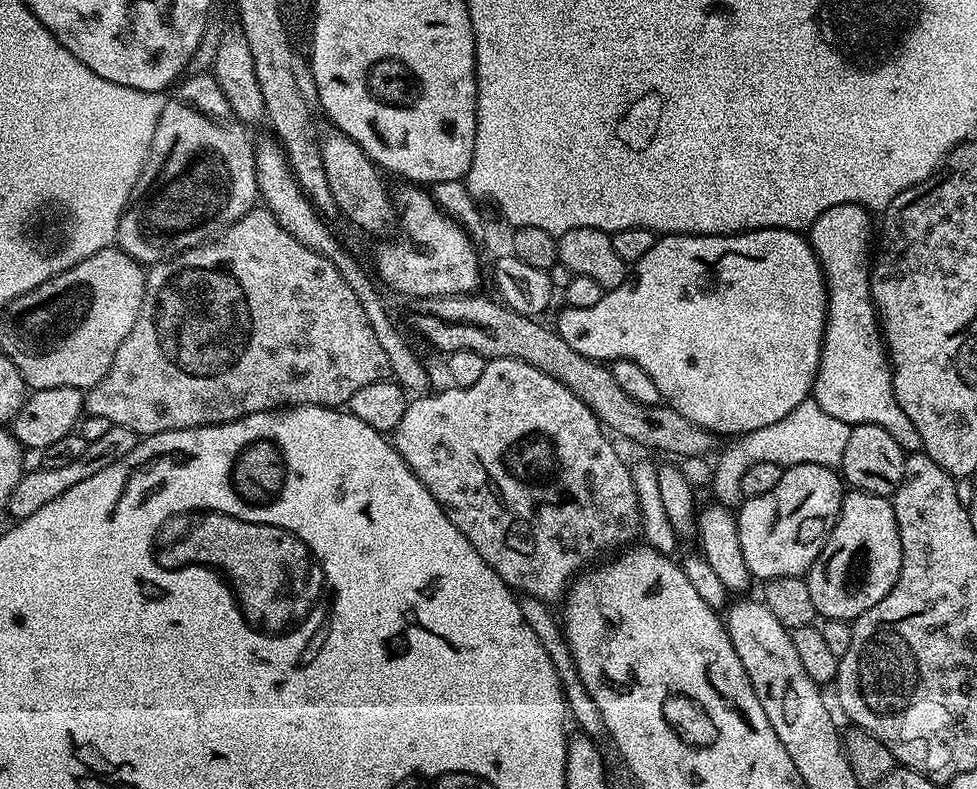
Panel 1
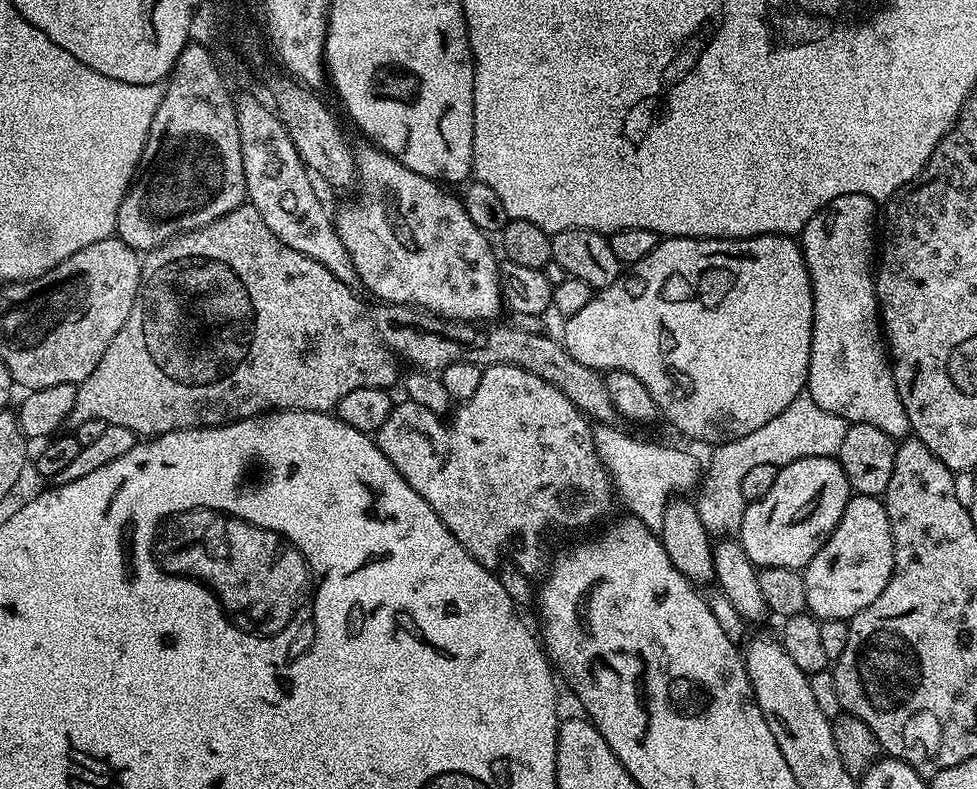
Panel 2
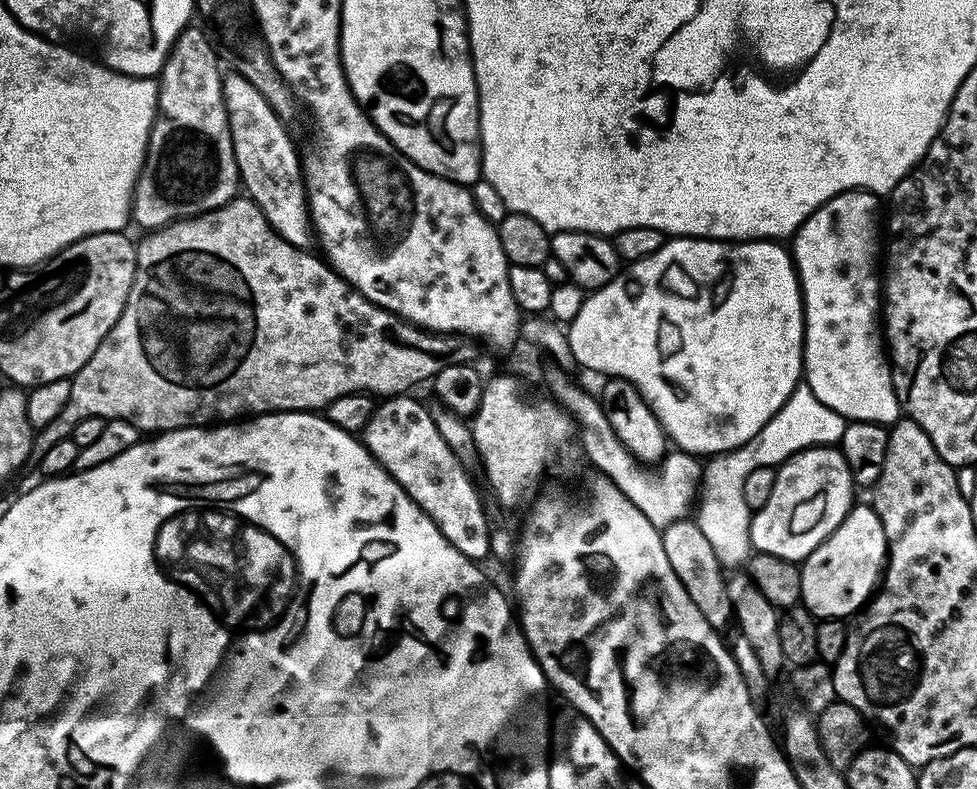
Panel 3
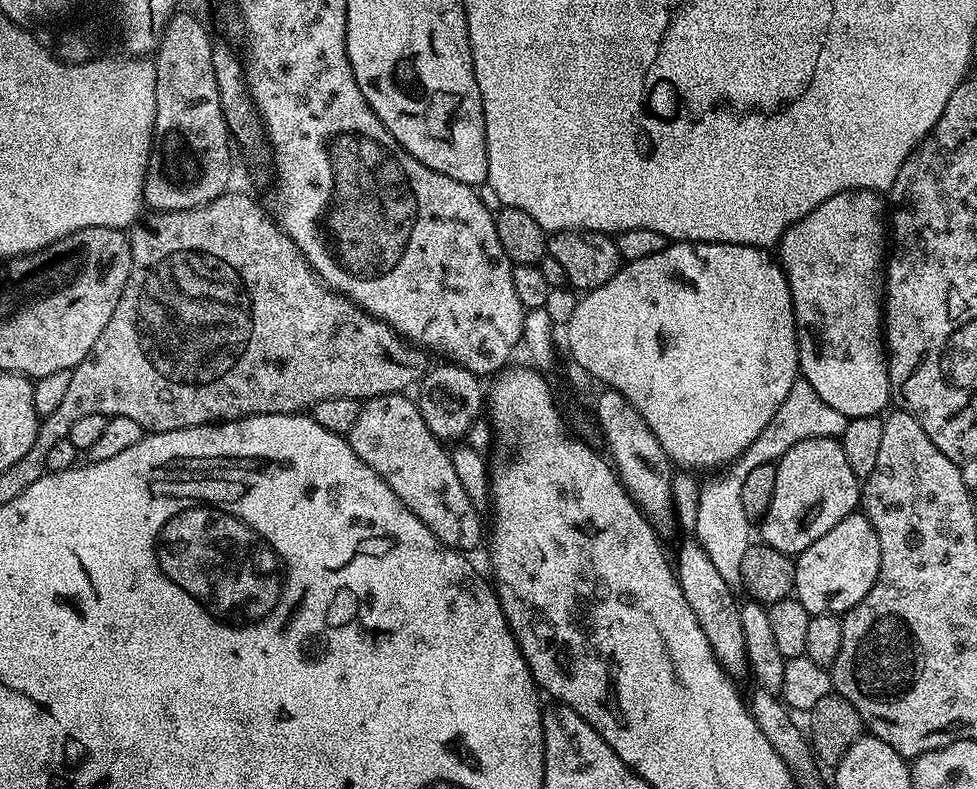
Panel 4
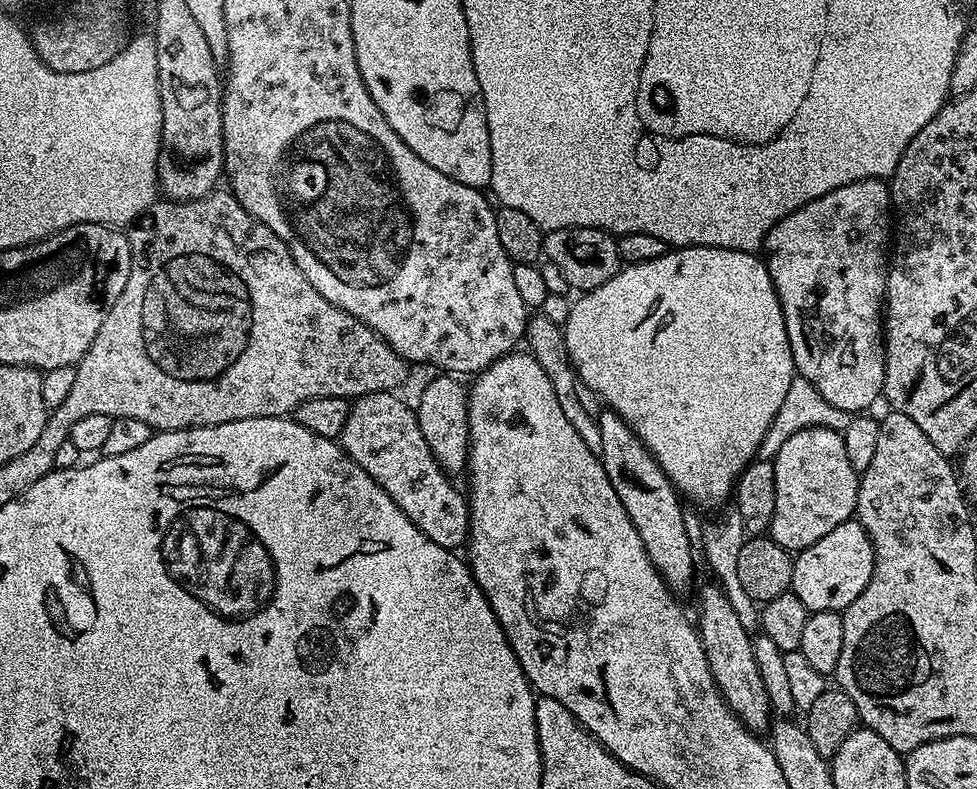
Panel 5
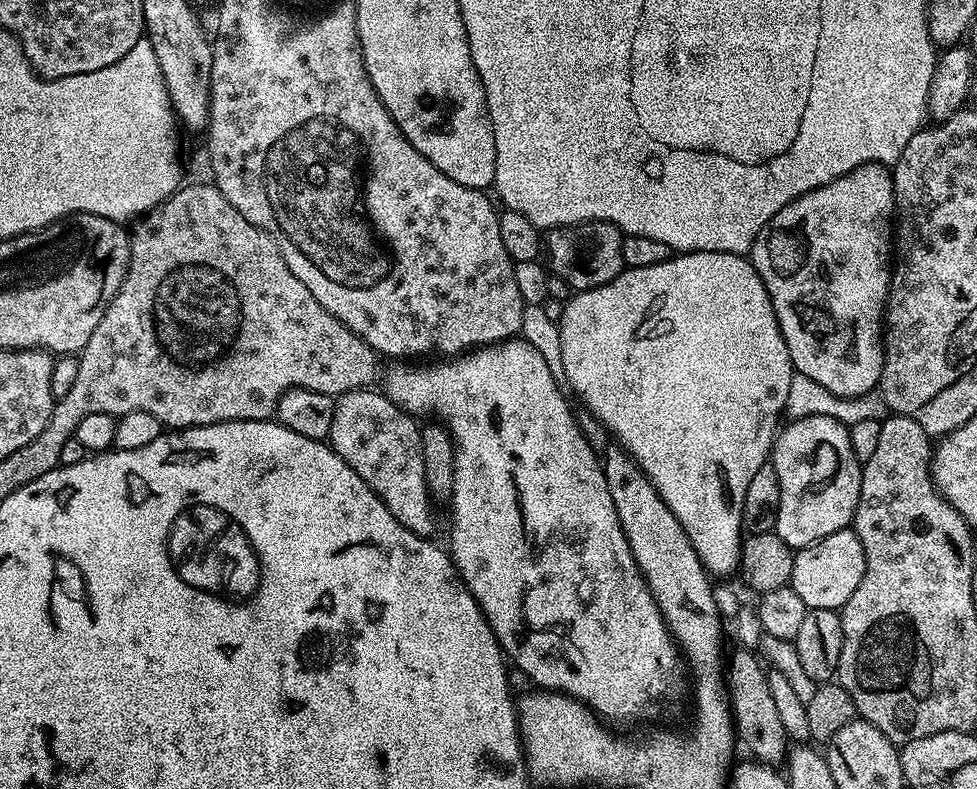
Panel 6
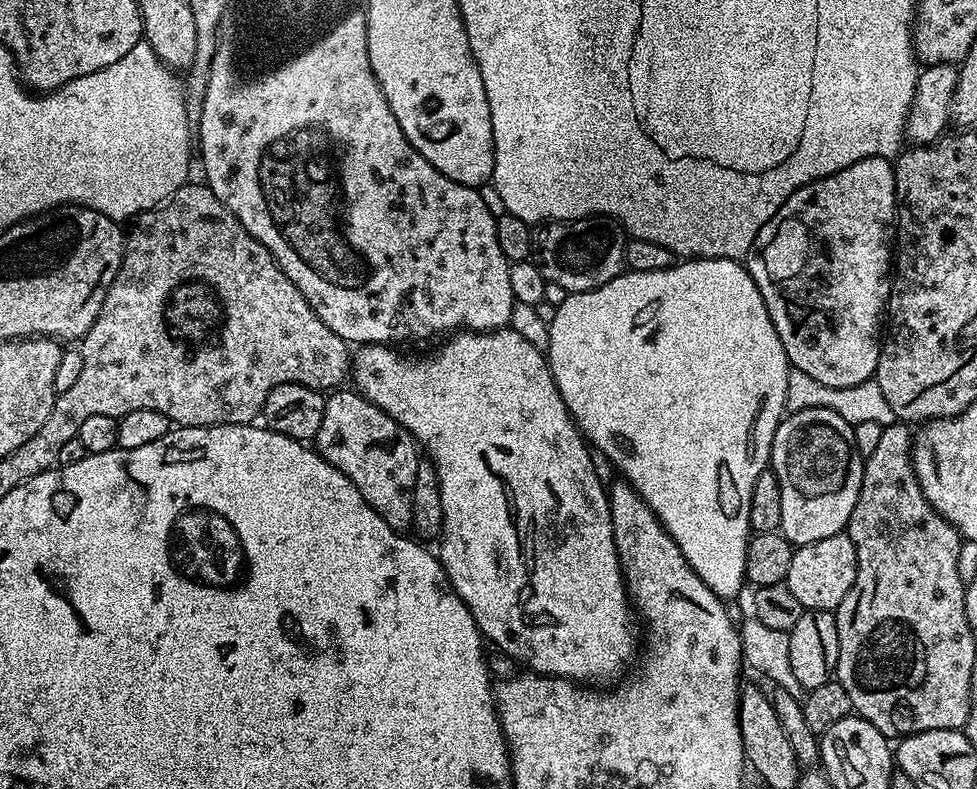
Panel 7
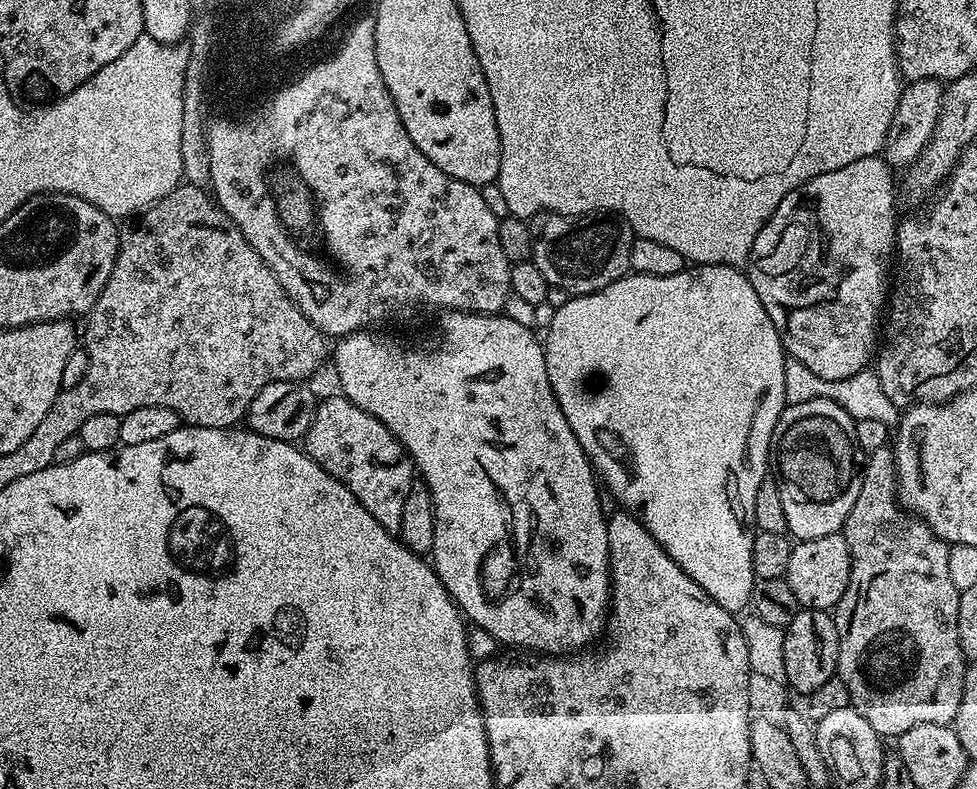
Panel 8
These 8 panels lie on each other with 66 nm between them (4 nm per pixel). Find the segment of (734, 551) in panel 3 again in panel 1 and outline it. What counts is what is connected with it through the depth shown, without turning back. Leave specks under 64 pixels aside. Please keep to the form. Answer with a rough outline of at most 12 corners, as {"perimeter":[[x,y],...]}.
{"perimeter":[[814,398],[714,460],[717,501],[741,499],[754,462],[839,469],[850,425]]}

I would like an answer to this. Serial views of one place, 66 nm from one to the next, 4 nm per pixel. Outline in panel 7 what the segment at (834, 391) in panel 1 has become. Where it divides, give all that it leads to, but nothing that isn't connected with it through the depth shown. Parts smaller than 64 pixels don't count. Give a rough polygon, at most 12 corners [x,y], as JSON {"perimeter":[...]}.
{"perimeter":[[886,156],[794,190],[746,257],[789,365],[876,375]]}

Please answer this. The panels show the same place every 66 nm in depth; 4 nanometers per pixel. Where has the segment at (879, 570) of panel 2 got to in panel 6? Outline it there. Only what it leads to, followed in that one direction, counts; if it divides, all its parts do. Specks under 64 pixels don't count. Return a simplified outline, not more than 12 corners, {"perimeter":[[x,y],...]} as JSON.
{"perimeter":[[851,527],[794,555],[808,608],[843,609],[866,574]]}

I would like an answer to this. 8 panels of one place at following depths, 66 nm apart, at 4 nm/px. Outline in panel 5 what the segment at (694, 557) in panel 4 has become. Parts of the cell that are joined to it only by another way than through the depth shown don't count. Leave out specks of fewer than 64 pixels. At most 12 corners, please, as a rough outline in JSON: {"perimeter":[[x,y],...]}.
{"perimeter":[[700,588],[700,641],[721,696],[745,728],[774,713],[753,637],[724,589]]}

